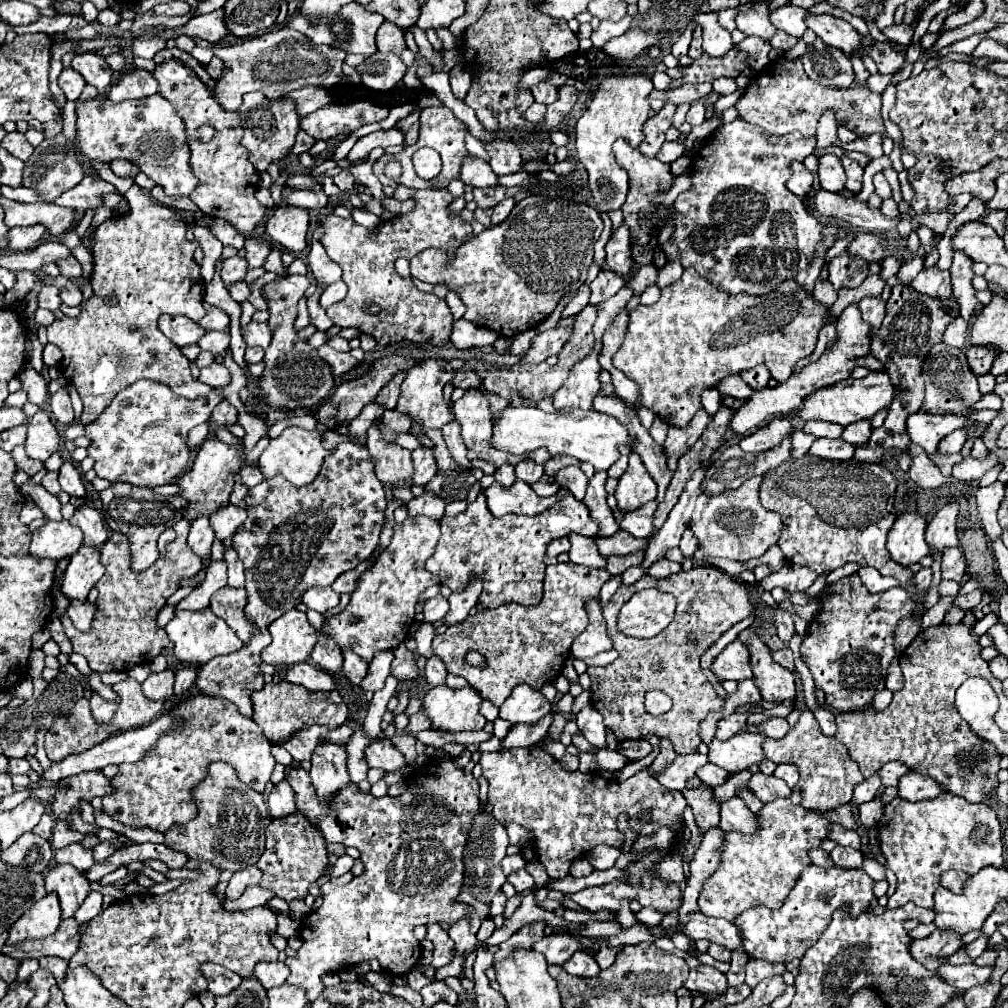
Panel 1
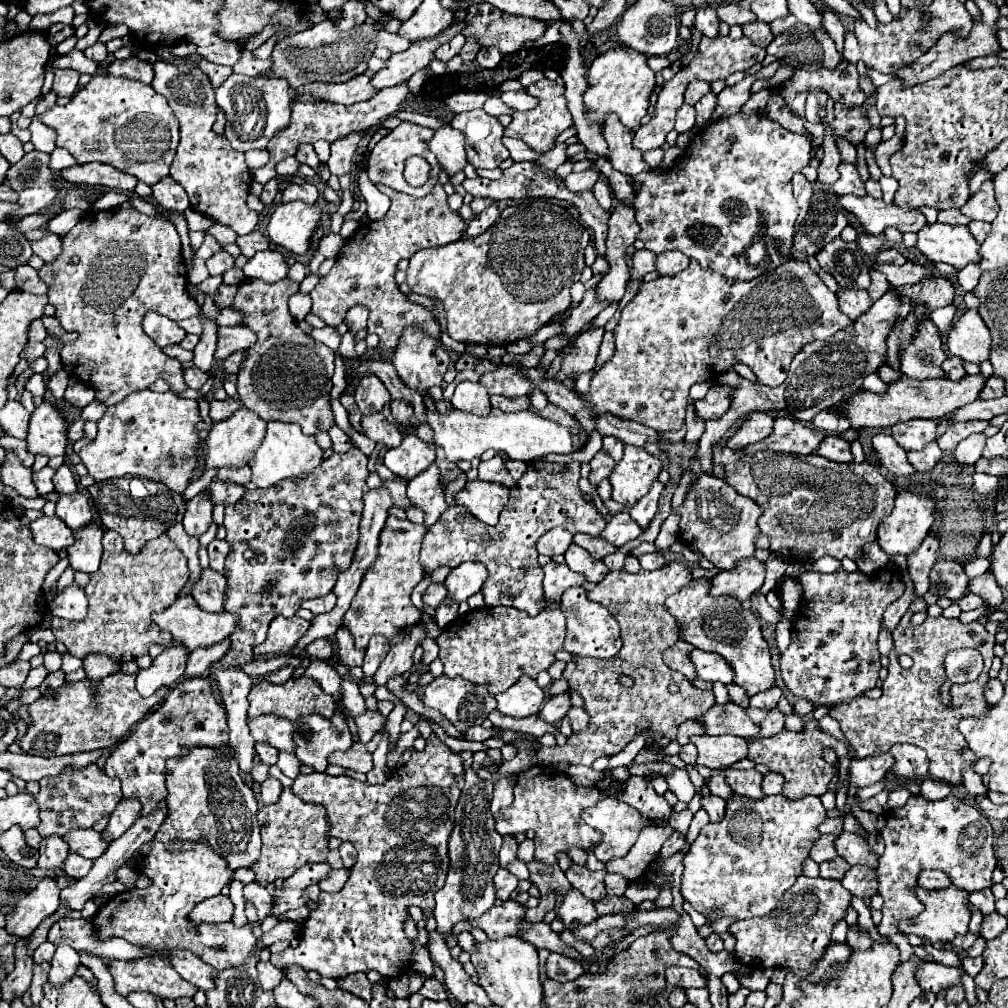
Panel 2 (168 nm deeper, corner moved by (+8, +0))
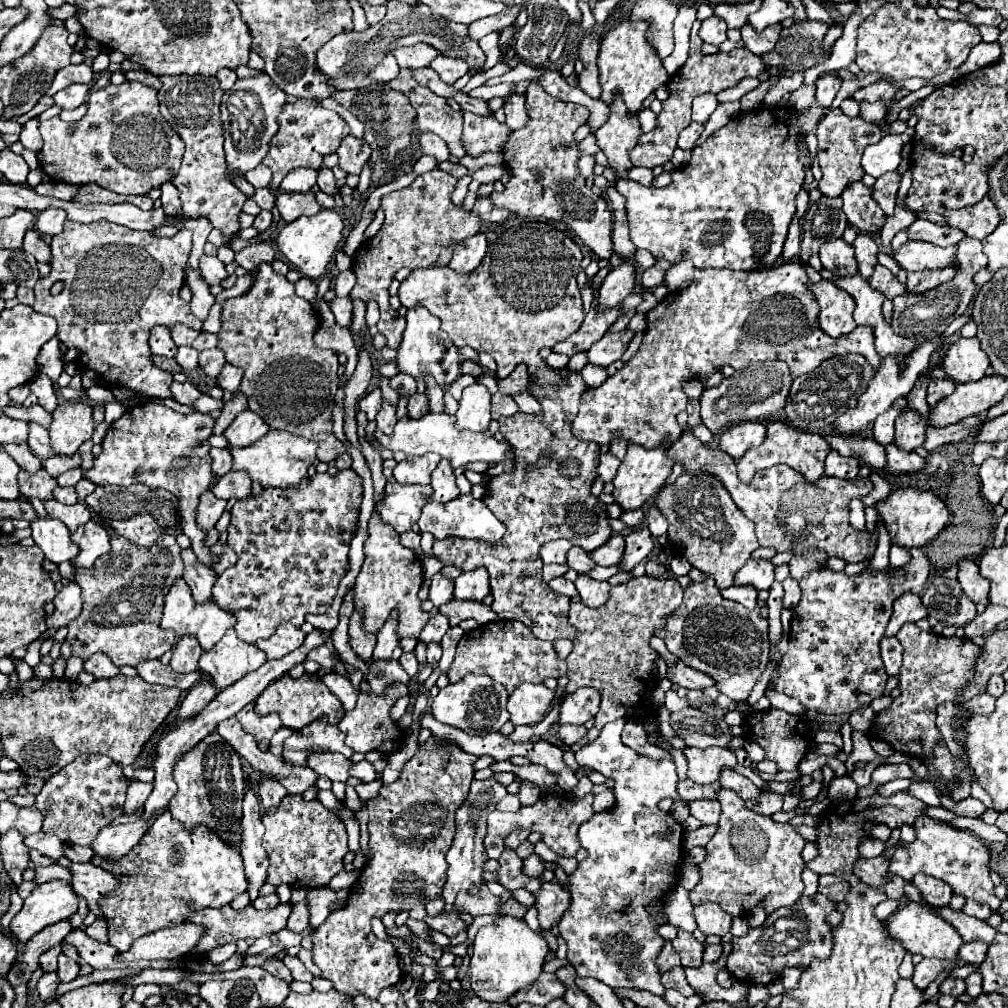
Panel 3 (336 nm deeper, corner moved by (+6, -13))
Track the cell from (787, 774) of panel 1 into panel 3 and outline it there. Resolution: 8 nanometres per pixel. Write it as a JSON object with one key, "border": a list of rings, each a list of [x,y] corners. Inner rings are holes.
{"border":[[[761,792],[761,796],[753,802],[747,802],[747,806],[757,812],[757,814],[763,814],[763,816],[771,816],[775,812],[781,810],[783,806],[783,798],[781,794],[775,794],[775,792]]]}

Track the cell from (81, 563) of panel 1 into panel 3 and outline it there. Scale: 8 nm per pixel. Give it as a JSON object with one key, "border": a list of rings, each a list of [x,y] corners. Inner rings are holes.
{"border":[[[87,522],[71,534],[71,540],[81,548],[79,556],[73,560],[75,568],[91,568],[95,560],[109,552],[109,534],[103,526]]]}

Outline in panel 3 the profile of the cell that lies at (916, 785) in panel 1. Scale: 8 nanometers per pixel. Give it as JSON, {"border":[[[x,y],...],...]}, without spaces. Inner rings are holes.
{"border":[[[941,796],[941,806],[957,816],[971,816],[971,818],[979,818],[985,812],[985,804],[977,798],[965,798],[963,802],[955,802],[951,800],[951,796]]]}

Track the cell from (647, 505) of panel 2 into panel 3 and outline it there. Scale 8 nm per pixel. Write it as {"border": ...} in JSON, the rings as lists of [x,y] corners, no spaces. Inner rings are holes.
{"border":[[[641,526],[639,530],[629,532],[625,542],[627,542],[627,548],[625,548],[625,554],[623,554],[623,560],[621,560],[621,568],[625,572],[631,570],[633,566],[637,566],[641,560],[645,560],[655,548],[655,540],[653,540],[647,526]]]}

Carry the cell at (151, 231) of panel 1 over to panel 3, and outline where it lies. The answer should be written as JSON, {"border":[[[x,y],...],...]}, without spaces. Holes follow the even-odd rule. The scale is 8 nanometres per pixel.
{"border":[[[65,222],[65,230],[53,236],[51,242],[51,272],[49,276],[37,280],[35,284],[35,304],[33,310],[53,316],[59,324],[57,338],[67,346],[79,350],[79,370],[97,372],[97,380],[105,386],[119,386],[141,396],[169,398],[173,374],[159,370],[151,362],[149,350],[149,330],[157,324],[173,328],[175,324],[185,324],[193,330],[201,330],[203,322],[195,318],[189,310],[189,302],[181,300],[179,290],[185,284],[185,262],[191,250],[191,230],[181,228],[173,238],[157,238],[151,232],[131,230],[127,226],[111,222]],[[55,280],[63,280],[65,288],[59,296],[51,296],[49,288]]]}

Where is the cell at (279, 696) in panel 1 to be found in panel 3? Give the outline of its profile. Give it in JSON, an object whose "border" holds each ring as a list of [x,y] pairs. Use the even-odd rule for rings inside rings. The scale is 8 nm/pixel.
{"border":[[[303,674],[297,680],[293,680],[291,676],[283,676],[283,678],[275,680],[255,700],[255,712],[259,716],[267,716],[267,714],[275,712],[275,714],[279,714],[283,726],[287,726],[291,730],[301,730],[303,726],[307,726],[315,720],[321,720],[321,718],[327,718],[331,724],[339,724],[339,720],[345,714],[341,702],[327,690],[327,686],[317,676],[309,676],[309,674]]]}

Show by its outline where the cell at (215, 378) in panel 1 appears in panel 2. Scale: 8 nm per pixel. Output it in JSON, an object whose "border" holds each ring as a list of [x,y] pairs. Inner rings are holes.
{"border":[[[193,365],[193,367],[185,369],[183,379],[185,379],[185,383],[187,383],[191,389],[201,389],[201,387],[205,385],[205,381],[207,381],[207,373],[201,371],[201,369],[197,369],[197,367]]]}

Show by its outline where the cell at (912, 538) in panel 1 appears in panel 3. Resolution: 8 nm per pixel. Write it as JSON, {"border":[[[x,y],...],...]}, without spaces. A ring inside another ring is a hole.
{"border":[[[899,488],[889,494],[887,500],[877,504],[877,510],[885,522],[885,528],[891,536],[893,544],[899,544],[901,548],[923,548],[929,544],[949,522],[949,510],[941,498],[937,498],[933,492],[921,492],[913,488]]]}

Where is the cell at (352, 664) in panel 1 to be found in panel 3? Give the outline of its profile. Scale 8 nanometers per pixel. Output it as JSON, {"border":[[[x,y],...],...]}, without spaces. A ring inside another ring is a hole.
{"border":[[[353,612],[349,618],[349,644],[363,662],[367,662],[367,658],[371,658],[373,648],[375,648],[375,634],[369,634],[361,628],[359,612]]]}

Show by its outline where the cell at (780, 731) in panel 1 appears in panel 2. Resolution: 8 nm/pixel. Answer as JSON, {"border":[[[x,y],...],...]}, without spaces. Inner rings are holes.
{"border":[[[735,703],[713,705],[707,713],[699,715],[695,721],[705,727],[707,735],[731,733],[731,735],[739,735],[739,737],[749,737],[749,735],[759,733],[759,727],[753,725],[753,721],[747,717],[745,709]],[[735,731],[741,731],[741,733],[735,733]]]}

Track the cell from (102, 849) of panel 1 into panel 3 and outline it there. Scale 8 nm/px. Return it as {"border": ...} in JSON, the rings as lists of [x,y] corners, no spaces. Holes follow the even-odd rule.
{"border":[[[133,782],[127,790],[127,800],[125,800],[125,816],[135,814],[139,808],[143,808],[147,796],[151,794],[153,784],[145,784],[145,782]]]}

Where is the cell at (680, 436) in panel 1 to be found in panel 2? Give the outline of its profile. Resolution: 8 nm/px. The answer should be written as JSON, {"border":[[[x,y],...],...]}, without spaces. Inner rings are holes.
{"border":[[[721,383],[713,385],[703,399],[695,401],[697,415],[701,419],[719,419],[729,409],[731,399],[733,399],[733,391],[735,389],[729,385],[721,385]]]}

